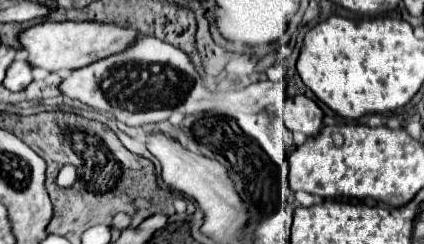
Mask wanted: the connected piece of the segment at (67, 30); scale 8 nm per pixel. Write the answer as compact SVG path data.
M42 22L32 28L26 28L18 34L22 50L28 54L26 62L32 68L44 68L48 72L58 70L76 70L110 54L124 50L138 36L132 28L122 28L116 24L100 22Z

